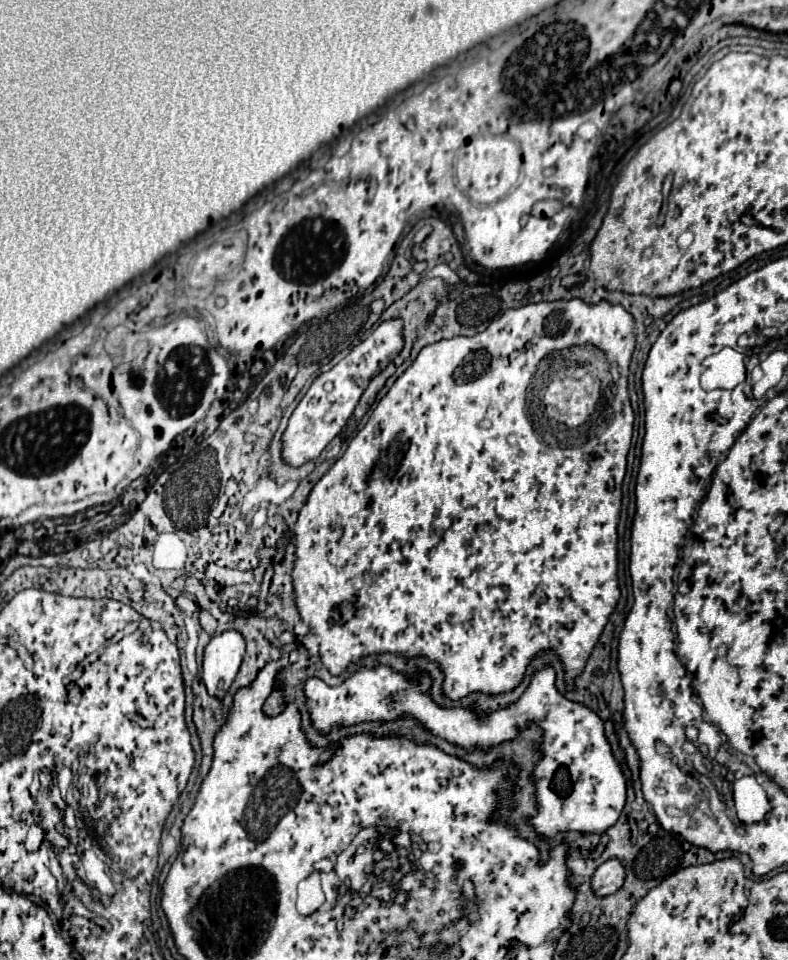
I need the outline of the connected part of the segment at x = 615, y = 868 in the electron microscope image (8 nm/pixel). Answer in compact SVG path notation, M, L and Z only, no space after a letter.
M612 858L598 866L598 870L592 876L592 888L596 896L608 896L614 894L618 888L622 888L626 878L626 870L618 858Z

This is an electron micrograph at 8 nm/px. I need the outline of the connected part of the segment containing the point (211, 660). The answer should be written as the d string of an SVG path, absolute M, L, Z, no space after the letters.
M224 630L222 634L212 636L204 650L202 662L202 680L208 688L208 694L224 698L232 680L238 674L242 656L244 656L244 638L236 630Z

